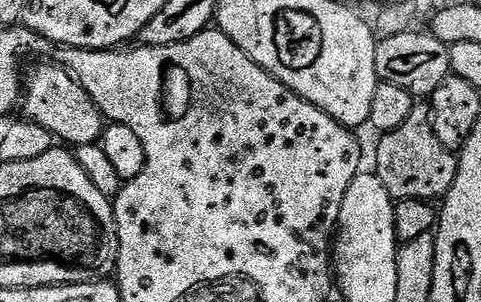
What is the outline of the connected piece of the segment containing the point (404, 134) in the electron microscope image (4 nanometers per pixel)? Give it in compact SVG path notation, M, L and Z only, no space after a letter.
M414 104L406 121L399 123L395 131L384 134L380 140L377 145L375 172L383 187L387 187L387 191L393 196L394 202L419 199L433 203L444 198L455 183L458 154L439 143L428 104Z

